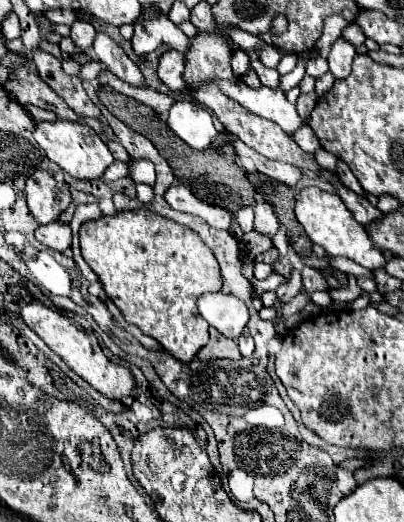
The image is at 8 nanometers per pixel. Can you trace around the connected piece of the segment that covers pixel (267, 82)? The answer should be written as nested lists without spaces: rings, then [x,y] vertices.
[[[246,52],[246,54],[250,56],[250,68],[258,74],[260,82],[262,82],[264,86],[278,88],[278,86],[280,86],[280,82],[278,82],[278,72],[276,72],[274,68],[266,68],[266,66],[260,62],[260,58],[258,58],[256,52]]]

